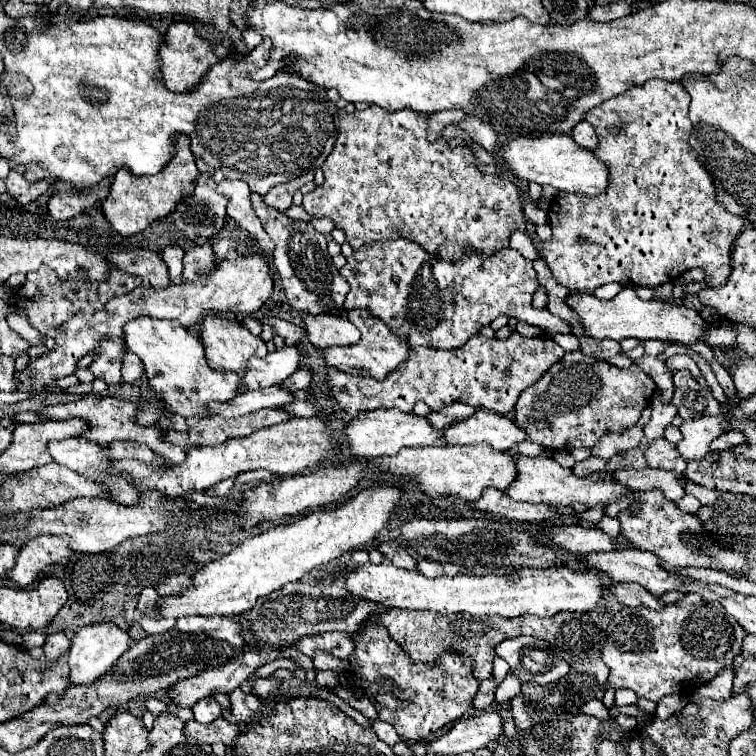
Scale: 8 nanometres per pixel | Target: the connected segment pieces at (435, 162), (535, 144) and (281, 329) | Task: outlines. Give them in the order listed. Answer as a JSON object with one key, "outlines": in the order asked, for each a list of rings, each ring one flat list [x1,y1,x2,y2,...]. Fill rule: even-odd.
{"outlines":[[[369,105,365,111,341,113,339,137,321,167,325,183,313,193,303,195,307,213,313,217,329,217,335,227,347,235,347,243,351,243,353,249,371,241,397,239,397,235,419,243,425,251,429,249,429,253,447,261,457,261,467,245,487,255,507,247,511,233,517,227,525,229,517,187,499,175,481,173,477,167,479,159,467,145,451,149,443,137,431,143,427,139,429,119,429,113,417,113,413,109,389,113,379,105]],[[543,135,543,137,517,137,501,147,507,167,525,181,539,185,553,185,561,191,579,191,587,195,599,195,609,189,609,169,595,151,581,149,571,135]],[[265,319,265,323,273,325,275,333,277,333,277,335,281,335,281,337,285,339,285,343,287,343,287,345,297,345,297,343,301,341,303,333,305,333,299,325,293,325,293,323,283,321,283,319]]]}

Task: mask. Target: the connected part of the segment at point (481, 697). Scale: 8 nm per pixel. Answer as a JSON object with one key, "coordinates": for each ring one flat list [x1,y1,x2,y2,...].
{"coordinates":[[489,677,485,683,481,683,479,691,473,699,473,709,477,709,477,711,479,709,489,709,491,703,493,703,493,697,495,697,495,689,497,689,497,685,493,683,493,677]]}

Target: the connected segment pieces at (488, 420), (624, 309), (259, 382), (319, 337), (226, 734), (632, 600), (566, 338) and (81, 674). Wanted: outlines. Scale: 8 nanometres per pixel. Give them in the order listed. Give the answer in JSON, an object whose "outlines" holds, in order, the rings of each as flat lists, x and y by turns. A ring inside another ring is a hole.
{"outlines":[[[489,411,473,413,473,417,447,427,443,435,447,445,487,443,495,451,513,451,527,439,527,433,513,419]],[[623,287,613,299,601,301,593,297,591,293,573,293,567,297,567,305,577,311,583,329,589,337,595,339,613,339,623,341,627,337,635,337,641,341,647,339,665,339,665,341,677,341,677,343,705,343,709,325,707,321,695,311,687,309,685,305,675,305,669,301,643,301,635,289]],[[283,347,267,357,251,357,245,369,243,385,245,389,259,389,259,387,271,387,287,379,291,373,299,369,301,363,301,353,297,347]],[[307,315,305,317,305,329,307,329,307,337,309,341,319,347,319,349,327,349,327,347,337,347,337,345,353,345,361,339,359,329,347,321,341,319,339,315]],[[223,717,213,721,213,723,209,723,209,725,201,725,195,719,191,719,185,725,185,733,191,735,193,739,201,741,201,743,215,743,215,741,219,741,219,743,229,747,241,735,241,729,239,729,237,723,231,723,231,721,223,719]],[[615,583,611,587,611,593,627,607,649,607,653,611,657,609,663,609,665,607,665,601,653,593,649,593,649,589,645,589,643,585,637,585,637,583]],[[549,333,551,339,561,345,565,351,577,351,579,349,579,341,573,335,563,335,563,333]],[[93,623,81,627,71,641,69,681,73,685,87,685,89,681,97,681,97,677,103,677,105,673,109,673,109,669,113,669,113,665,129,649,129,645,131,645,131,637,115,623]]]}

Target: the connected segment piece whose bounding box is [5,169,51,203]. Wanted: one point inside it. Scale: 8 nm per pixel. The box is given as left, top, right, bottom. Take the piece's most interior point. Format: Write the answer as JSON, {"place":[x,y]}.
{"place":[23,190]}

